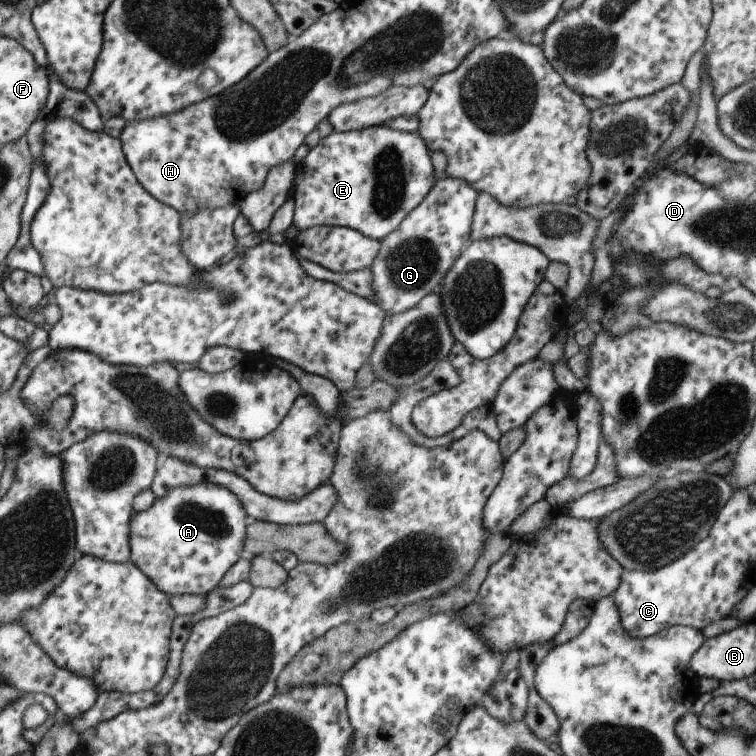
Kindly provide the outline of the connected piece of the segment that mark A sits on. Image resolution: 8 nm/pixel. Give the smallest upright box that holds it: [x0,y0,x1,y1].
[129,483,250,596]

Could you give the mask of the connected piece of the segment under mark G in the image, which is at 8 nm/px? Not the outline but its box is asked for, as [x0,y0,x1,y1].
[370,177,478,315]

